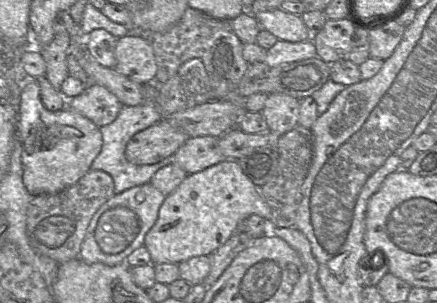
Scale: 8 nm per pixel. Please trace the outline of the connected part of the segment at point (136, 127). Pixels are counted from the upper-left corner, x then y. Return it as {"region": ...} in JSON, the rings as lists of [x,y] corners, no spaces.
{"region":[[[144,84],[144,101],[137,106],[123,105],[117,118],[110,124],[100,127],[103,138],[103,144],[100,153],[94,159],[90,170],[101,170],[108,173],[114,181],[115,194],[135,186],[150,183],[153,175],[161,168],[173,163],[173,156],[167,157],[162,161],[151,165],[135,165],[130,163],[125,156],[126,145],[128,141],[138,132],[152,126],[161,119],[159,104],[157,103],[157,86],[153,84]]]}

